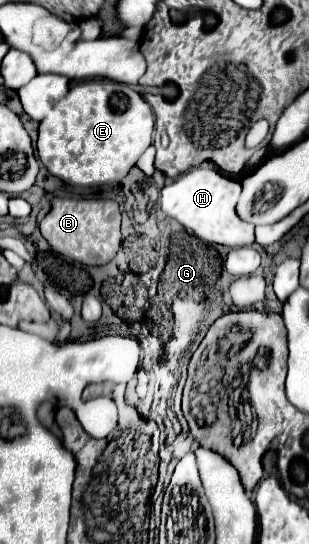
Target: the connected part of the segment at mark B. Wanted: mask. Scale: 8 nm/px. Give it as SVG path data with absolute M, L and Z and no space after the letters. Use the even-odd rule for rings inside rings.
M54 198L50 212L40 222L40 232L54 252L70 260L76 260L80 264L104 266L116 256L118 246L122 242L120 208L112 208L114 212L110 212L110 206L118 206L118 204L114 200L100 200L100 198L90 198L90 200Z

